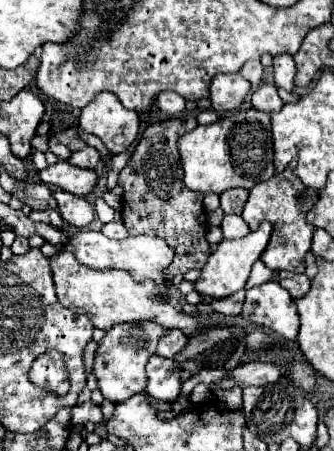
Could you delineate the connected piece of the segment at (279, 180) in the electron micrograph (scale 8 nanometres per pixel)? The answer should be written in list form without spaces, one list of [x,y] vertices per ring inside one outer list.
[[[289,168],[281,174],[275,174],[271,180],[257,184],[243,210],[243,220],[249,224],[249,228],[257,228],[263,220],[273,224],[273,236],[269,240],[269,246],[261,254],[261,262],[271,268],[273,272],[279,270],[291,270],[291,272],[305,272],[305,254],[309,252],[311,238],[315,228],[305,222],[307,210],[313,208],[317,200],[317,192],[313,188],[307,188]]]

